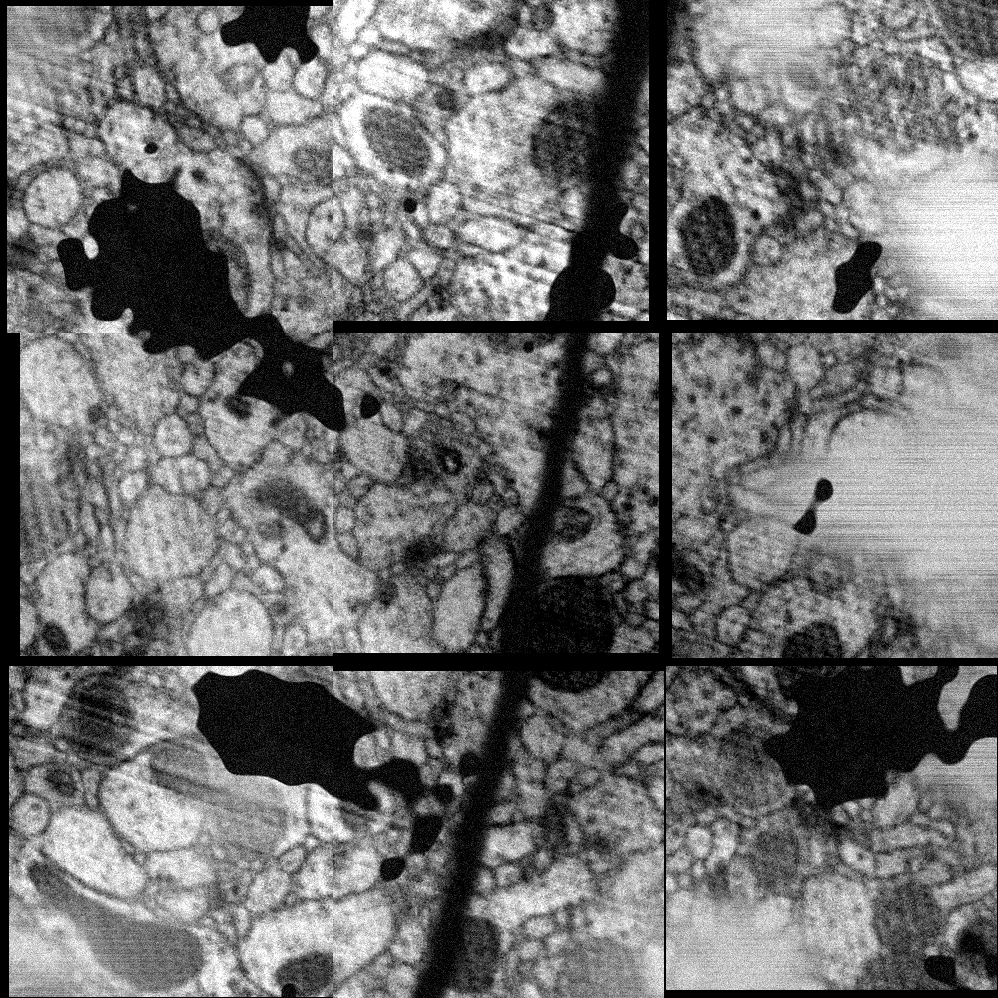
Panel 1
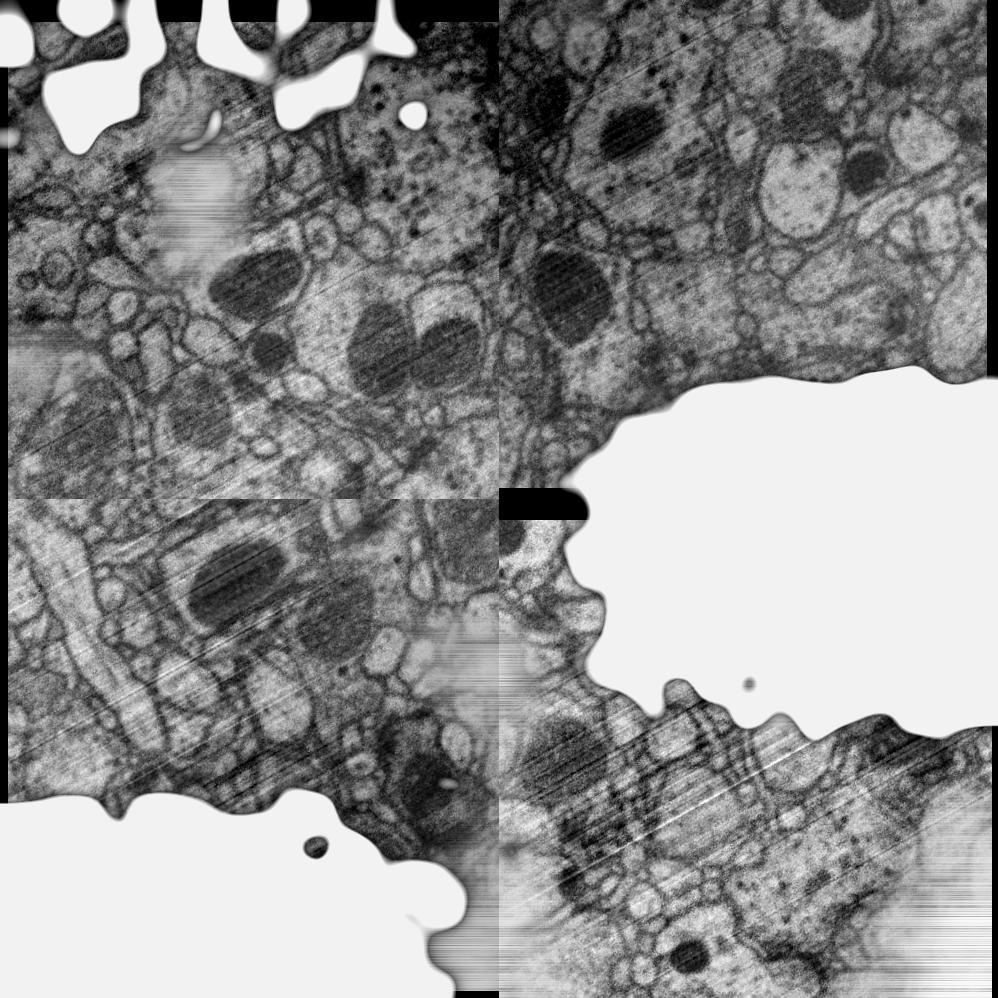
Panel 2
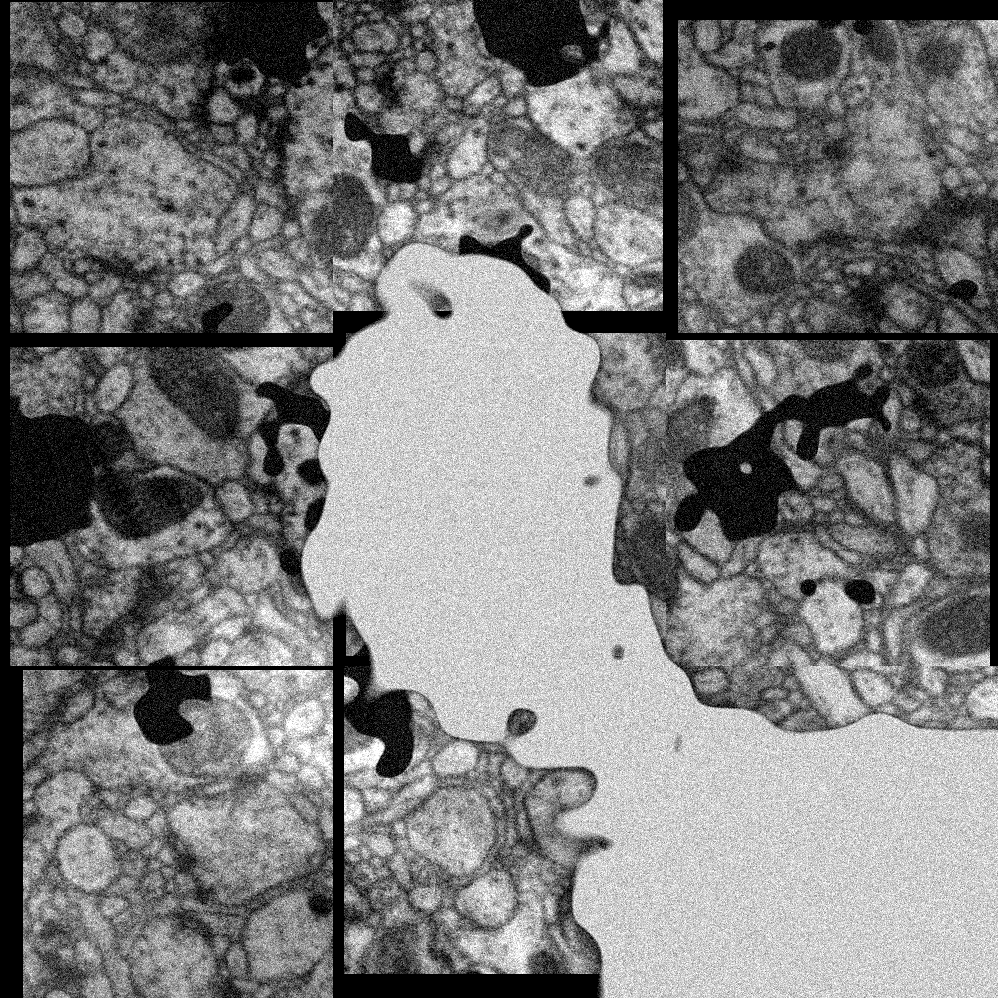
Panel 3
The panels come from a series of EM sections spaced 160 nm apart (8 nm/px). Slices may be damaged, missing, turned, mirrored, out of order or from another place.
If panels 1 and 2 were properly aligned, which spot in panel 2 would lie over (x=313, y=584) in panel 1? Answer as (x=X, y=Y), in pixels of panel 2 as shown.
(x=837, y=835)

